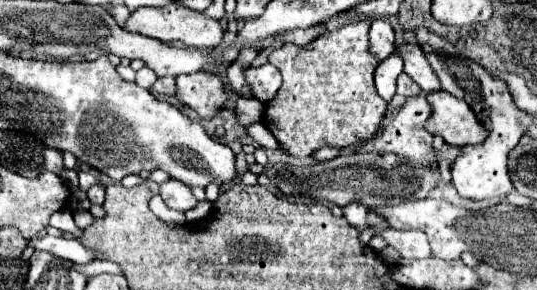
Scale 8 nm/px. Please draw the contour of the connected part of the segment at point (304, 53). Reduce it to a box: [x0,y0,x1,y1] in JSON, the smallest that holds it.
[263,19,387,159]

